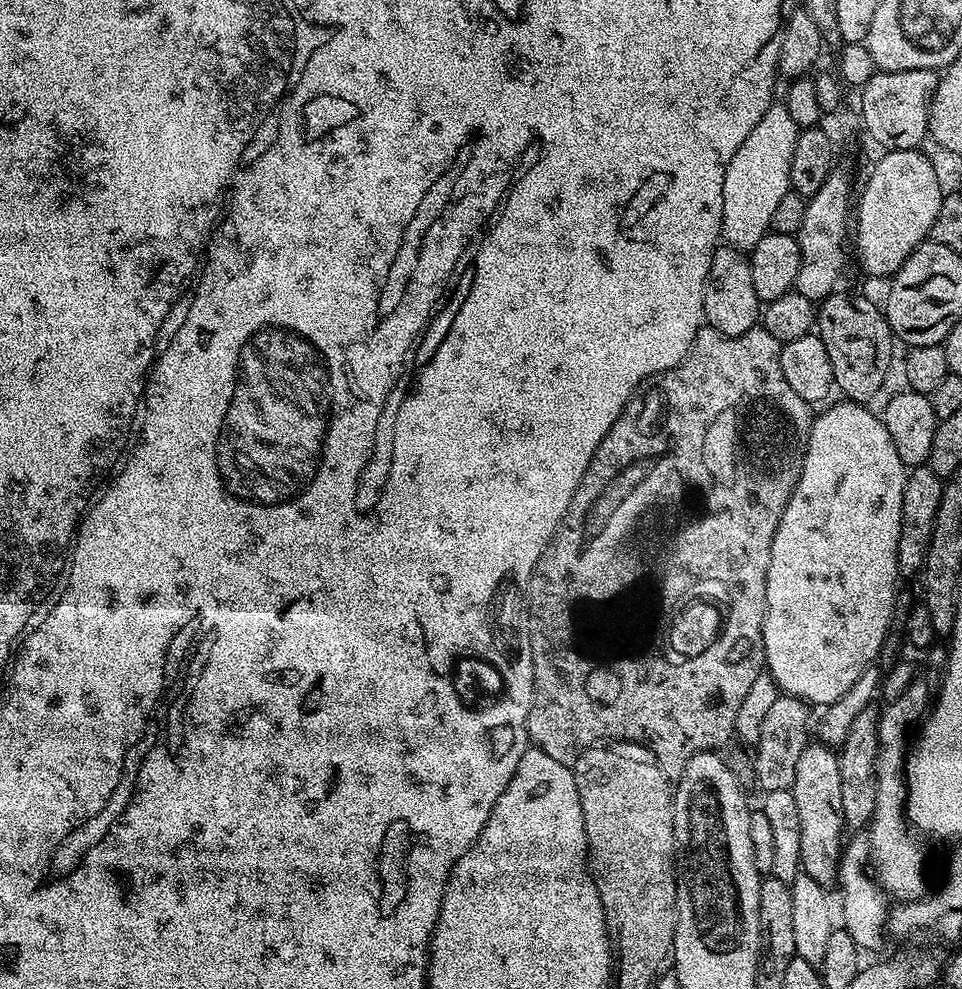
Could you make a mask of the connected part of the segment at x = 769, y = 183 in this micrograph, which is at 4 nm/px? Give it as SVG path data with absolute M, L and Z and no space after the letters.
M774 102L762 114L762 119L746 142L738 146L738 154L730 158L730 166L726 166L726 182L722 186L722 240L725 245L741 250L751 250L758 246L758 242L770 231L770 217L774 215L774 209L778 206L782 194L790 190L790 158L794 158L794 146L796 145L796 134L798 125L794 118L790 118L790 110L786 110L783 102Z

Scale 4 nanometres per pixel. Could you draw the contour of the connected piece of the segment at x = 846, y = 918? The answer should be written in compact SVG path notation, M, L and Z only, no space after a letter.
M855 833L845 843L840 855L836 886L837 889L840 888L842 896L843 920L841 921L847 933L862 950L868 951L880 947L887 925L888 900L870 873L869 840L865 833Z

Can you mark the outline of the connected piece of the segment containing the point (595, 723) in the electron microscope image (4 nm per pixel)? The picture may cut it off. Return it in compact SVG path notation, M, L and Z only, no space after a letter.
M702 326L690 346L690 350L684 356L684 361L676 368L669 368L663 373L662 379L652 378L636 389L634 402L629 402L621 416L610 426L606 438L598 446L594 458L588 463L588 480L584 480L584 488L580 490L580 496L576 496L576 504L572 504L572 516L568 516L568 524L564 524L564 532L556 536L556 544L552 544L552 552L544 556L544 564L540 564L540 572L536 572L536 580L532 580L532 648L536 648L536 684L560 684L560 692L564 692L564 684L576 692L576 696L584 696L584 704L536 704L530 706L528 711L528 738L535 747L541 748L550 758L569 766L575 765L576 757L586 748L599 745L601 742L627 742L640 744L651 752L653 758L660 763L660 769L670 778L679 778L684 772L686 762L694 758L694 754L719 749L719 744L724 744L733 739L736 731L736 715L738 706L742 706L742 698L758 678L765 671L764 662L764 611L766 610L766 574L770 566L770 546L774 542L774 534L778 530L778 522L790 502L792 492L796 489L796 483L800 477L800 464L804 461L804 449L808 443L808 432L812 429L814 419L813 405L808 404L798 393L786 383L786 377L782 375L782 362L780 361L781 344L763 326L750 329L741 336L724 336L718 330Z

